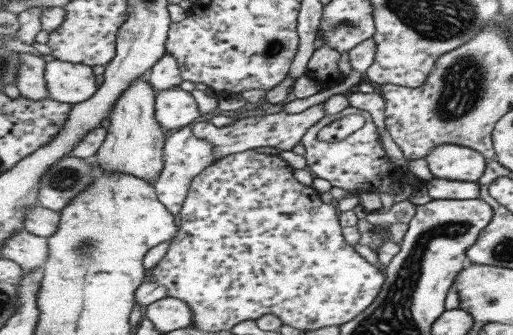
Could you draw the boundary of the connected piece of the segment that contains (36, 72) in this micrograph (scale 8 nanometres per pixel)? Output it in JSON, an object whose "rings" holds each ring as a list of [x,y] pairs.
{"rings":[[[21,53],[20,55],[22,55],[22,65],[19,69],[19,79],[17,79],[17,88],[20,93],[31,101],[51,98],[47,89],[47,61],[41,59],[41,56],[35,57],[35,55]]]}

